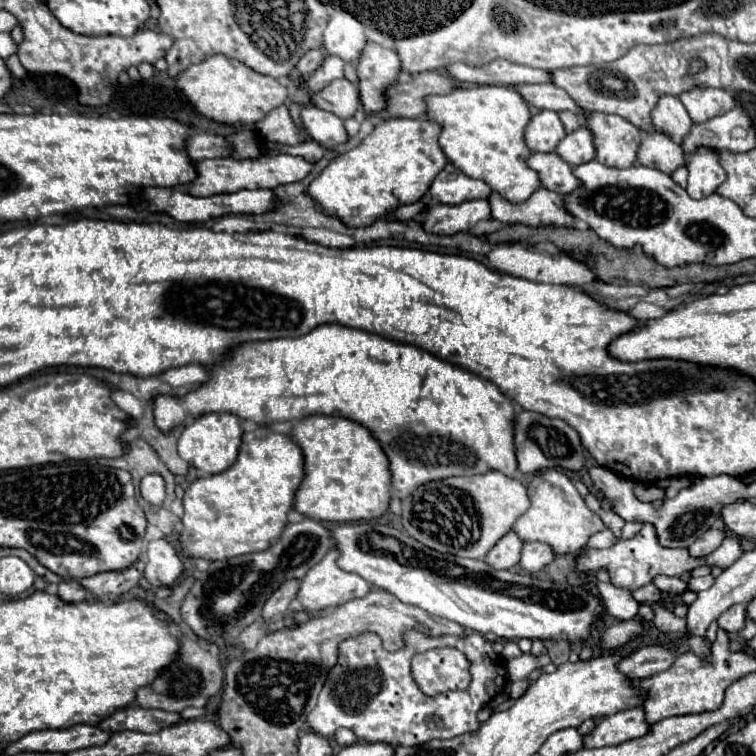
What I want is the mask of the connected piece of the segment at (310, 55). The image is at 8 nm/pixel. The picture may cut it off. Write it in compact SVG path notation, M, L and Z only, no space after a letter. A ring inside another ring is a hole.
M309 50L309 52L305 52L305 56L299 60L297 70L299 70L303 76L309 76L309 74L313 74L313 72L321 66L321 62L323 62L323 52L321 52L321 50Z

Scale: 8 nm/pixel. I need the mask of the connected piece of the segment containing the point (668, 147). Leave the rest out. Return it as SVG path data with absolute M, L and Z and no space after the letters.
M645 134L637 148L637 162L649 168L657 168L665 174L671 174L675 168L687 164L681 146L665 138L665 134Z

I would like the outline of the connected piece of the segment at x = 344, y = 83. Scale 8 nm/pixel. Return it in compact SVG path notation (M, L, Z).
M333 80L323 90L311 94L311 102L327 112L333 112L339 118L351 118L359 108L359 92L357 86L349 80Z

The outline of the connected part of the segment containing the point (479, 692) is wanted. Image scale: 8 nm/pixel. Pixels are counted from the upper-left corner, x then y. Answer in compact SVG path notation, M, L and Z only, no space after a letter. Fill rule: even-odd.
M407 630L403 634L403 642L405 646L401 650L387 652L375 632L363 632L343 640L339 644L337 664L329 670L317 706L307 718L309 726L325 738L333 738L335 730L343 726L353 730L355 736L365 742L389 742L391 746L417 746L429 740L447 740L475 732L481 726L477 712L509 684L505 658L493 652L491 642L485 636L473 632L465 636L435 638L419 630ZM435 646L457 648L471 662L473 680L467 690L429 698L417 688L411 676L411 658Z

